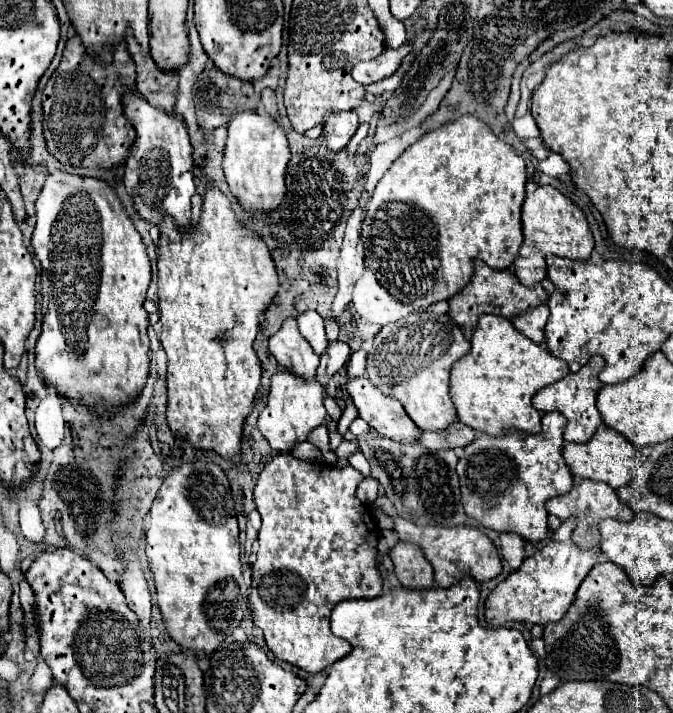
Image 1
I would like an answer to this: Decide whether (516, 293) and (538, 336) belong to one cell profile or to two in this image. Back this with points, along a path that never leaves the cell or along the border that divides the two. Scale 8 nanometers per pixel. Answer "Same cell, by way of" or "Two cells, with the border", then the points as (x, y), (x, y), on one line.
Two cells, with the border (510, 319), (548, 301)

